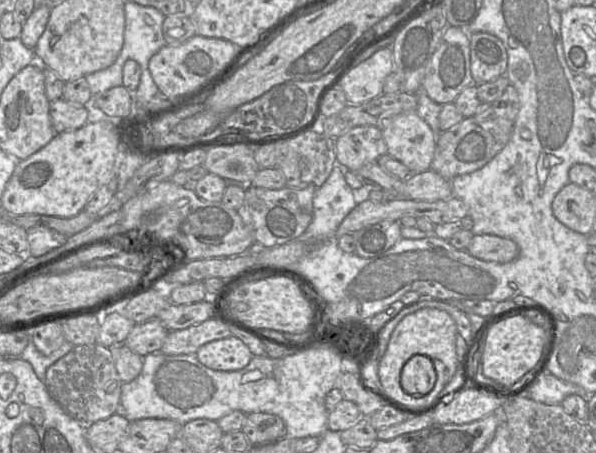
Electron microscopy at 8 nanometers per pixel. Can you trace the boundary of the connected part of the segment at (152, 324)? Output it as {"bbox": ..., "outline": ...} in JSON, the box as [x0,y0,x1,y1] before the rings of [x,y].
{"bbox":[124,319,168,356],"outline":[[[149,319],[135,324],[124,344],[137,354],[146,356],[153,352],[160,352],[168,332],[158,319]]]}

